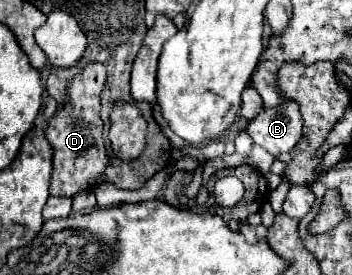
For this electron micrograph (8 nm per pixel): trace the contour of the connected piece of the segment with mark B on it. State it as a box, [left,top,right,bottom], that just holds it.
[247,102,303,158]

